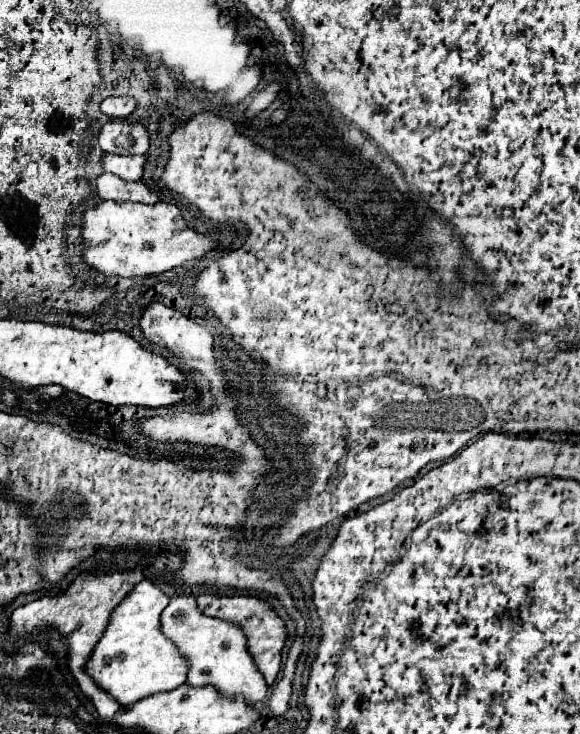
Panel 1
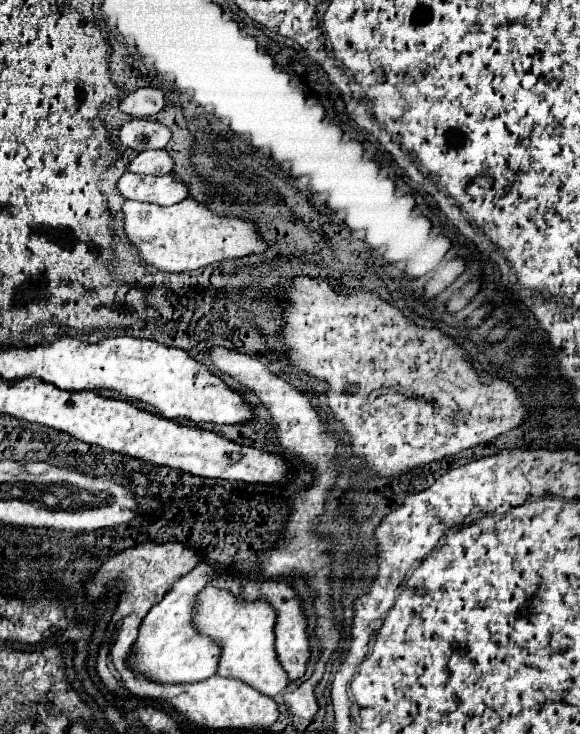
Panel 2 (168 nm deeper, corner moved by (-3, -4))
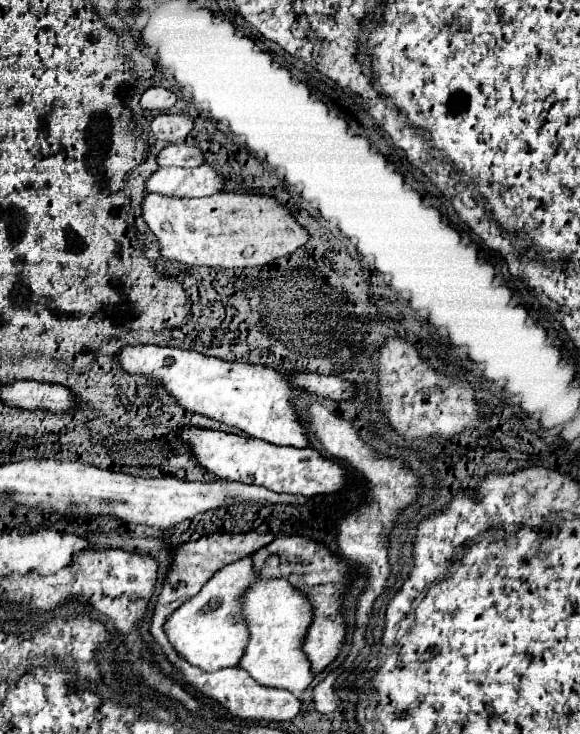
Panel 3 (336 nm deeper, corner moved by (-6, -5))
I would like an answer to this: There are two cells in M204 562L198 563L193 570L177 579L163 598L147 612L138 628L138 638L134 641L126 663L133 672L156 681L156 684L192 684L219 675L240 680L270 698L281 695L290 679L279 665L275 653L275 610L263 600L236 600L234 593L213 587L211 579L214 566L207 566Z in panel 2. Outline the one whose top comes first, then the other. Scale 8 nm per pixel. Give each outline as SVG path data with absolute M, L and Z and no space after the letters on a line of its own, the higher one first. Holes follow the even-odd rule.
M204 562L198 563L193 570L181 576L181 579L177 579L172 588L165 592L163 598L154 604L141 621L138 628L138 638L134 641L132 651L126 661L129 668L133 672L140 673L141 677L148 677L150 681L156 681L156 684L192 684L214 676L221 649L216 642L210 640L208 636L203 636L192 626L192 609L197 594L206 588L214 575L213 564L207 566Z
M211 582L197 594L192 609L193 628L203 636L208 636L221 649L214 675L240 680L270 698L281 695L290 683L275 653L275 622L276 612L267 602L236 600L234 593L217 589Z

